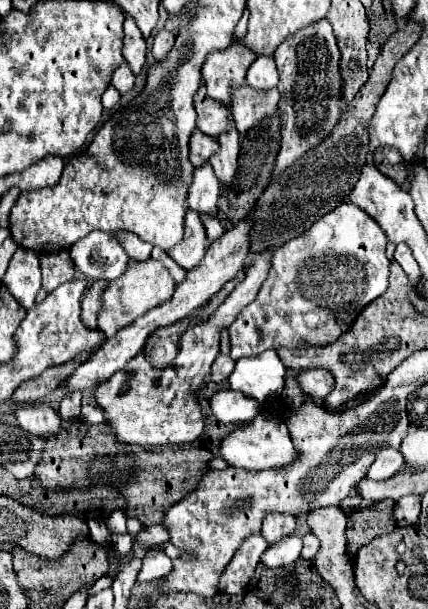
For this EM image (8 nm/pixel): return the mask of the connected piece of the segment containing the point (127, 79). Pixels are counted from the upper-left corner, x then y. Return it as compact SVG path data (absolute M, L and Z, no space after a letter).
M125 63L125 65L119 65L119 67L115 69L115 73L113 73L111 85L123 95L123 93L127 93L127 91L133 89L133 83L135 83L135 75L131 73L129 65L127 65L127 63Z

